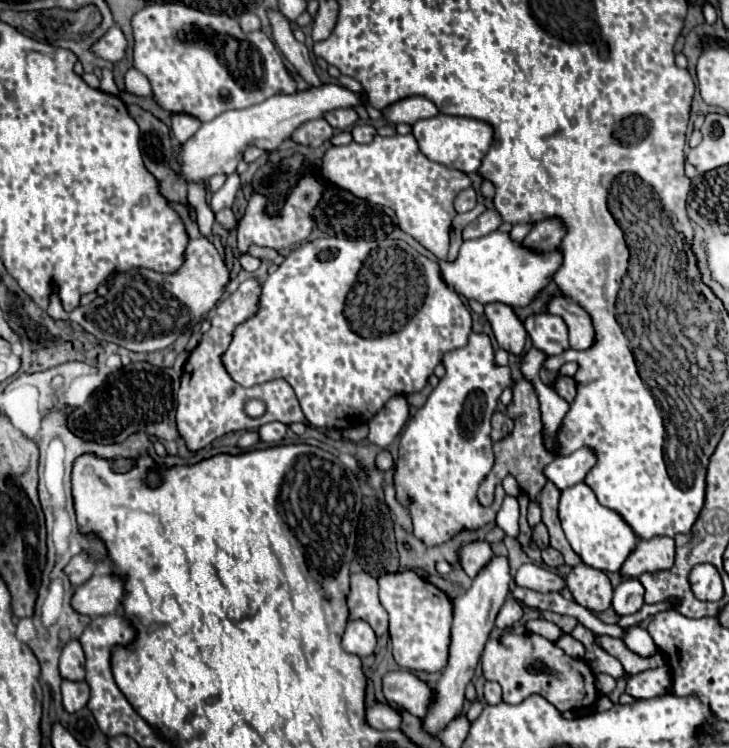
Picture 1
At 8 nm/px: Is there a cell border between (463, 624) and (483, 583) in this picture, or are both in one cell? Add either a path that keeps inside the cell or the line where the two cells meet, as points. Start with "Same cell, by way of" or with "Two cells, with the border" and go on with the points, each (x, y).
Same cell, by way of (476, 586)

